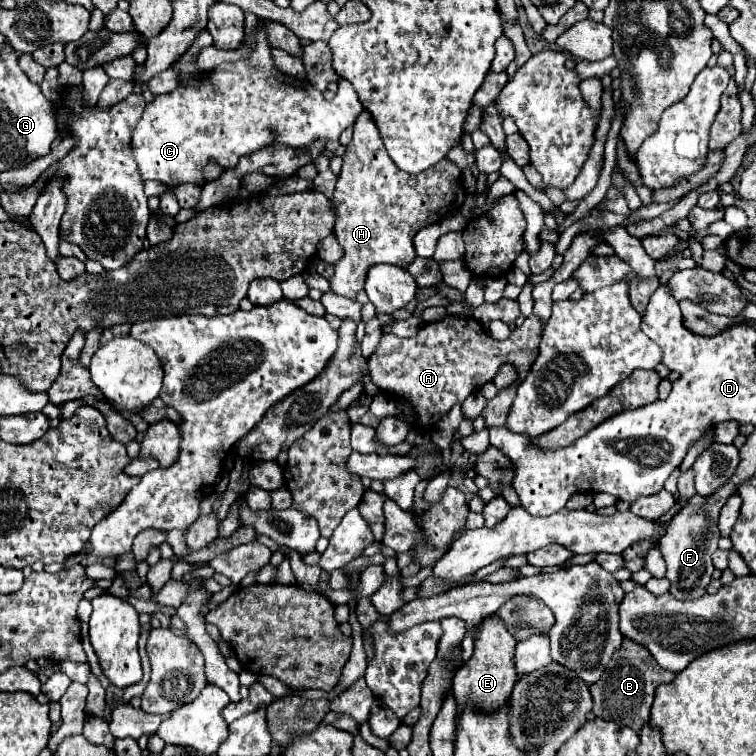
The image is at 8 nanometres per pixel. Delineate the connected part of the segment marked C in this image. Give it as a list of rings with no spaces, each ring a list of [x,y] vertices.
[[[259,22],[251,34],[245,34],[241,46],[251,42],[249,56],[237,62],[219,64],[215,70],[203,74],[195,84],[177,86],[169,94],[157,94],[151,102],[145,104],[143,116],[139,118],[133,136],[131,136],[131,154],[139,166],[139,176],[143,180],[157,180],[165,186],[179,184],[195,184],[203,186],[203,168],[207,164],[217,164],[223,170],[231,170],[237,166],[239,158],[261,148],[269,148],[275,144],[291,146],[295,150],[307,148],[315,140],[339,140],[341,132],[355,122],[363,106],[359,104],[357,92],[352,84],[340,78],[338,90],[333,100],[325,100],[323,92],[319,92],[309,80],[299,80],[289,74],[283,74],[273,60],[273,48],[267,40],[265,24]]]

